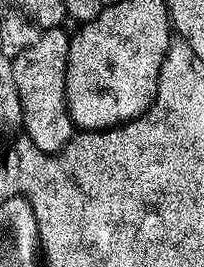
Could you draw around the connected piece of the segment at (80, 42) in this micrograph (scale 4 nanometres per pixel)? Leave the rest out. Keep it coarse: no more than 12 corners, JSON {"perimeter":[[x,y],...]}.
{"perimeter":[[80,25],[67,109],[80,131],[137,114],[132,43]]}

